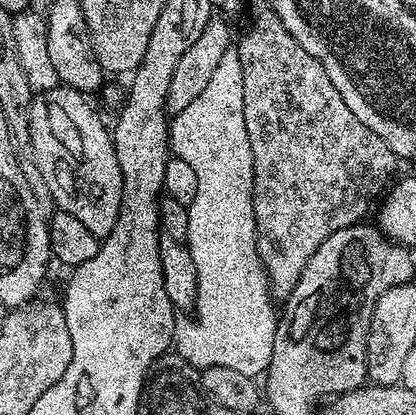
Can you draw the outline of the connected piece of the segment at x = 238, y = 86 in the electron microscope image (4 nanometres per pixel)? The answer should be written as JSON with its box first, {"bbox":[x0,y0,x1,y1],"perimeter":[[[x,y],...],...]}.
{"bbox":[169,50,277,378],"perimeter":[[[235,50],[226,52],[224,58],[218,63],[213,72],[213,78],[206,83],[205,90],[190,102],[185,110],[181,110],[173,116],[169,124],[169,148],[177,155],[193,166],[197,174],[197,192],[191,204],[187,205],[189,214],[189,230],[187,231],[186,245],[190,267],[195,274],[195,290],[193,293],[193,308],[195,304],[195,320],[180,319],[175,325],[174,351],[181,358],[190,362],[196,370],[212,368],[213,366],[229,366],[229,370],[237,370],[240,374],[249,374],[259,378],[266,373],[267,364],[271,361],[273,350],[273,338],[275,337],[275,325],[277,323],[277,304],[271,294],[271,287],[267,285],[267,272],[263,268],[261,258],[257,254],[257,242],[255,241],[255,219],[253,218],[253,150],[249,150],[249,134],[245,134],[245,90],[243,89],[243,71],[239,61],[239,53]]]}

